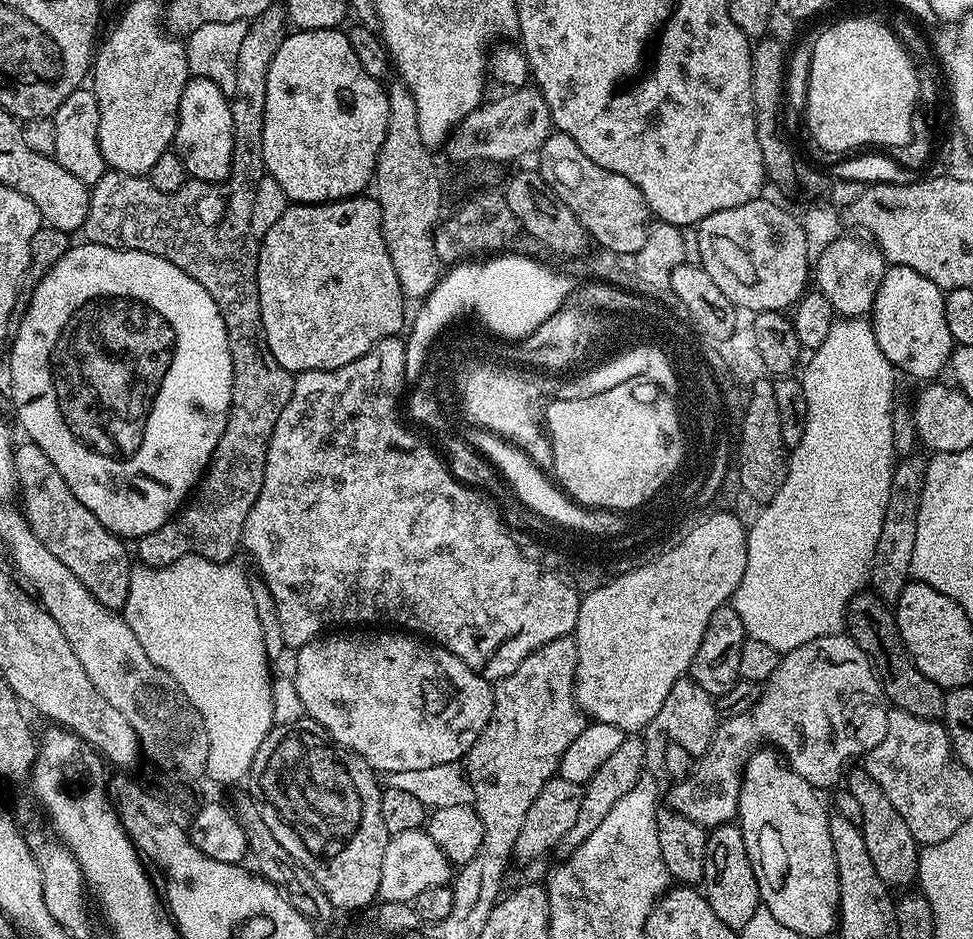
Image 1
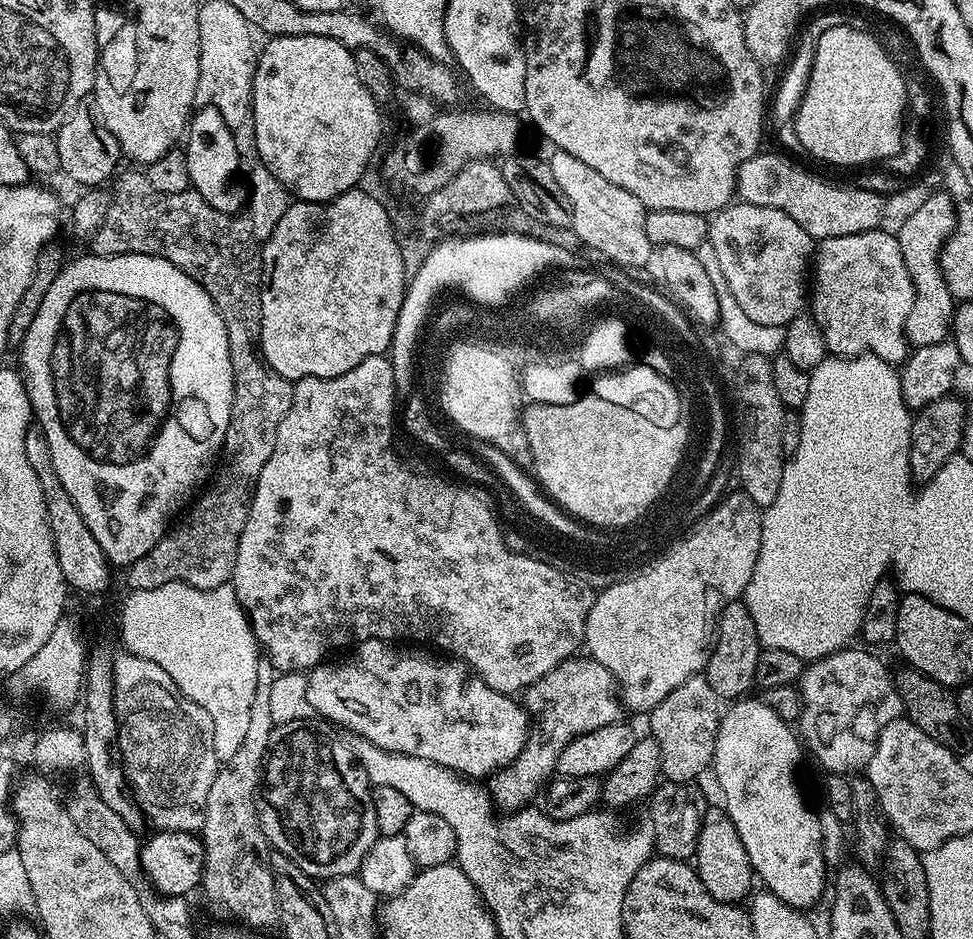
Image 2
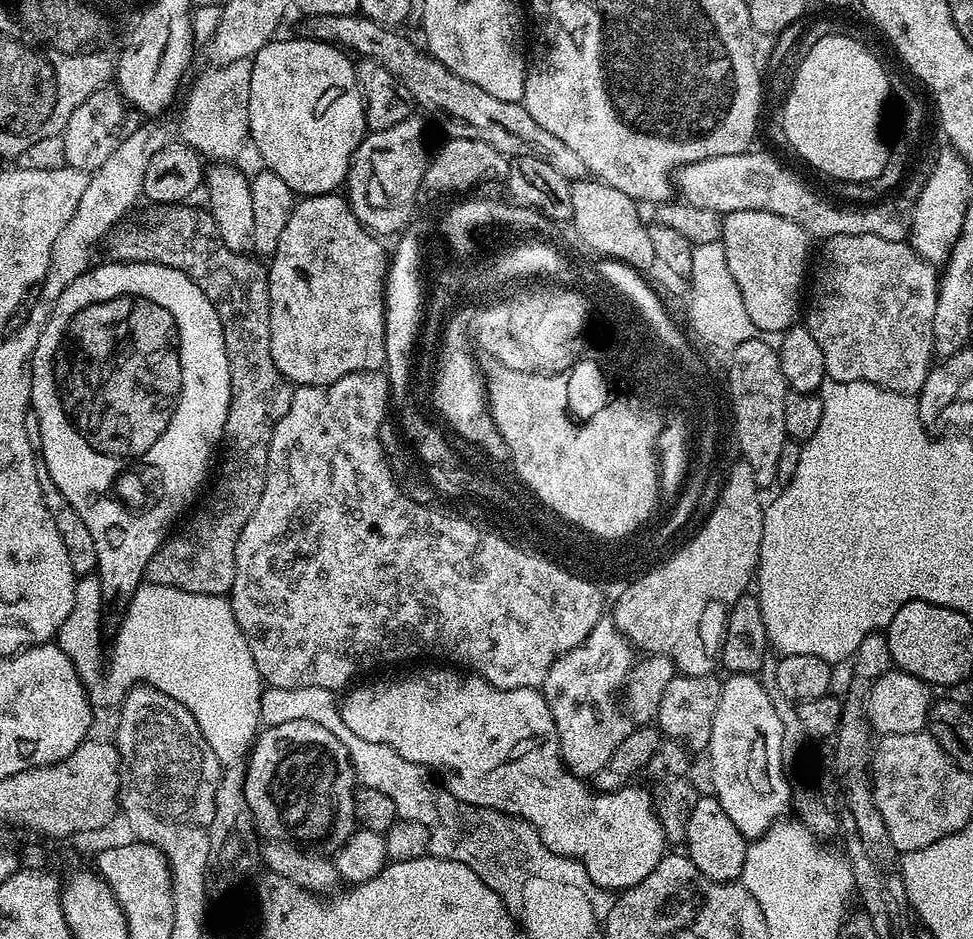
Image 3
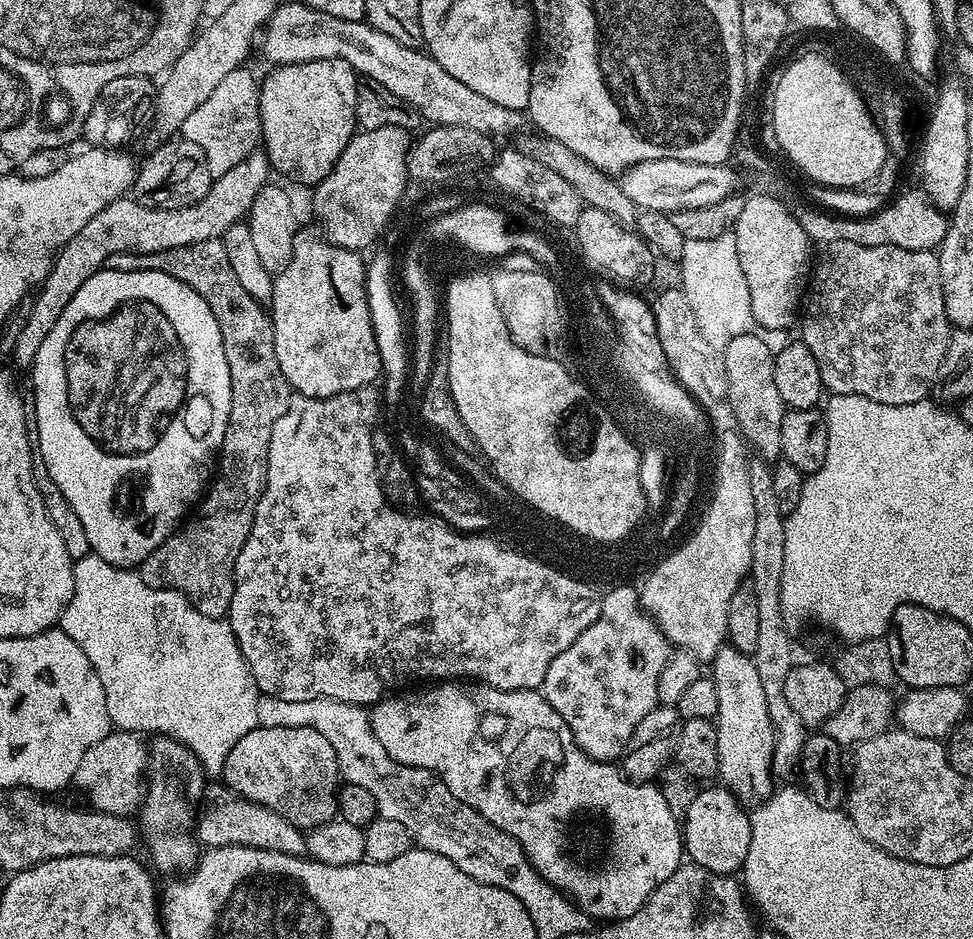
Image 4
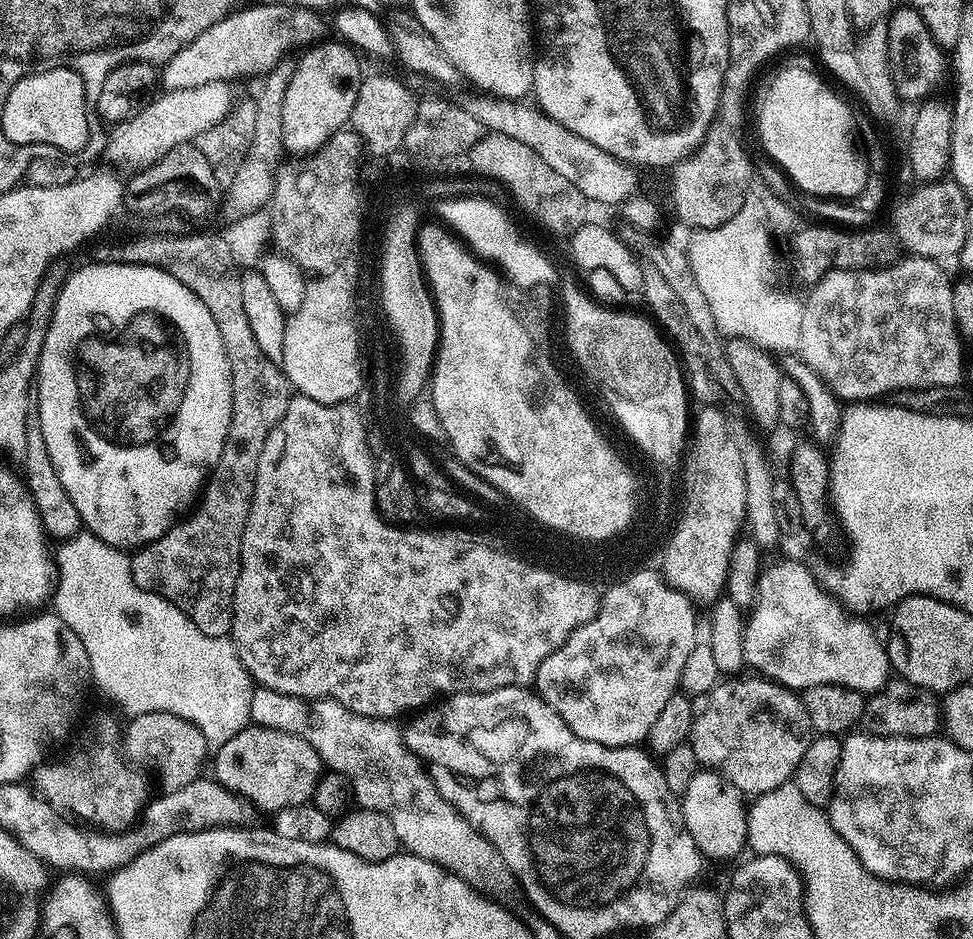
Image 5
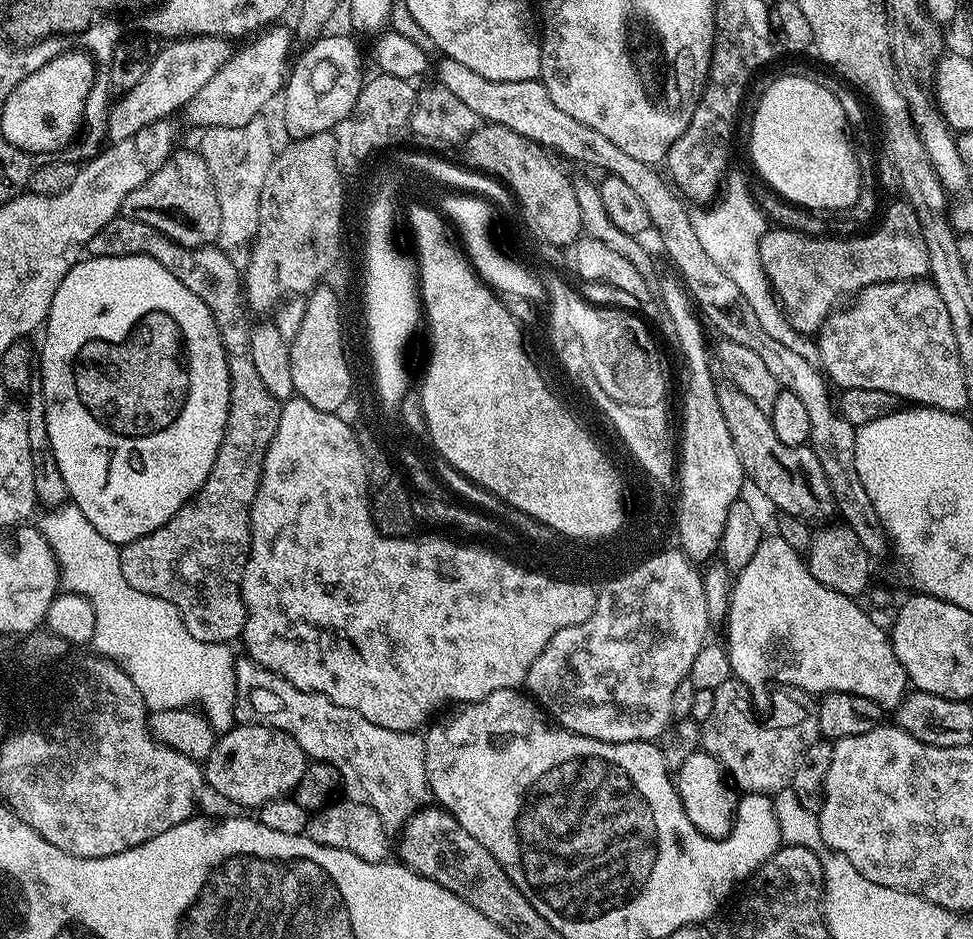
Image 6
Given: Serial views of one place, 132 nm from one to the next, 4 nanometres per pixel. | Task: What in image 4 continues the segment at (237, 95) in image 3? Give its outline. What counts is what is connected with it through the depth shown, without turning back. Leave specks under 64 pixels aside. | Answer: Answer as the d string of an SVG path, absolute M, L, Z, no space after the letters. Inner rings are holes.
M241 66L230 70L222 82L190 118L186 118L182 129L183 139L194 142L202 154L206 154L206 166L210 166L213 178L226 174L226 170L234 170L238 162L242 162L251 152L257 151L261 143L260 135L260 80L258 76Z

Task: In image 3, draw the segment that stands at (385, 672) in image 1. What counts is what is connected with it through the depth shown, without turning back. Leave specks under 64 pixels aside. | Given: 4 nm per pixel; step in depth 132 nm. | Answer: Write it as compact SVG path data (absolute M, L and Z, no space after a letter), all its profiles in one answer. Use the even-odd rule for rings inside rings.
M448 666L428 667L432 668L424 668L421 672L412 672L409 676L400 676L397 680L380 680L377 684L366 685L365 688L353 687L347 693L349 696L345 700L341 699L338 704L345 729L348 732L358 734L358 738L366 738L366 742L378 742L390 746L395 752L402 754L402 758L406 758L415 764L421 764L422 767L431 770L439 777L443 787L447 788L449 794L454 798L479 808L492 808L495 812L505 812L508 816L516 816L520 820L525 820L538 834L540 841L555 856L569 856L572 860L578 860L586 870L586 874L590 874L592 883L596 885L597 889L616 888L615 890L623 890L632 888L638 882L642 882L642 878L646 878L646 874L650 874L650 870L654 870L654 866L658 866L660 859L666 855L666 841L664 831L658 822L656 811L652 805L651 795L645 789L643 792L642 789L636 788L637 786L619 788L617 792L599 793L595 787L588 785L587 788L584 785L587 783L581 777L573 776L565 768L564 759L560 757L560 739L558 738L558 730L554 726L554 714L550 714L550 706L546 702L543 691L535 688L502 690L492 685L489 680L484 680L481 676L475 674L463 676L460 673L463 671L453 670Z

